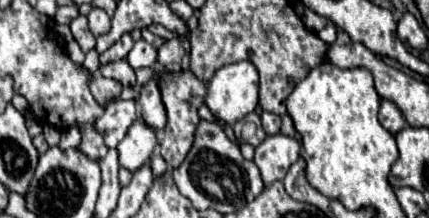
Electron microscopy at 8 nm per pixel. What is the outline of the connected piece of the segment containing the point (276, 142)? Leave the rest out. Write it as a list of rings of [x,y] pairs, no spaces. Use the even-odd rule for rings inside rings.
[[[282,133],[266,137],[254,155],[254,163],[258,165],[264,185],[272,185],[274,181],[282,181],[290,165],[300,157],[300,145],[294,137],[286,137]]]

